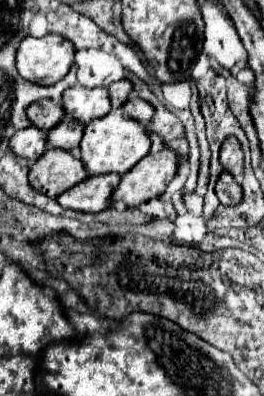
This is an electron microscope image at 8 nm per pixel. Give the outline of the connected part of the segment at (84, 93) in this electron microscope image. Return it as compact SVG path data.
M74 85L64 91L62 101L64 101L66 117L78 119L82 123L100 119L110 111L110 95L108 89L104 87L88 89L88 87Z

